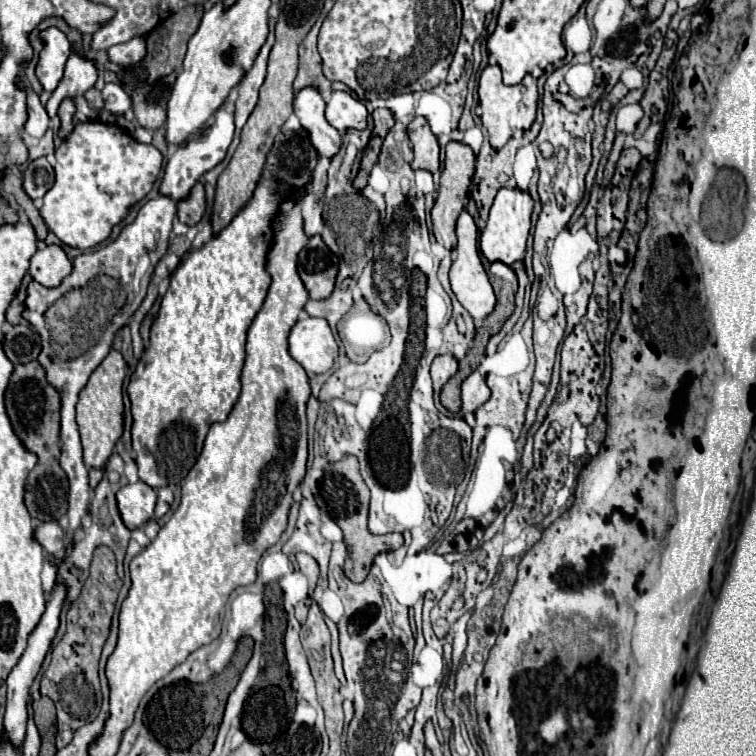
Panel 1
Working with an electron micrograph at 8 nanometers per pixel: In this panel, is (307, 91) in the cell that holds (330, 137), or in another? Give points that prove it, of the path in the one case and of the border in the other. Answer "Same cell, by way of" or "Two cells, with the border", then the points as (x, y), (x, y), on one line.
Same cell, by way of (332, 134), (316, 120)

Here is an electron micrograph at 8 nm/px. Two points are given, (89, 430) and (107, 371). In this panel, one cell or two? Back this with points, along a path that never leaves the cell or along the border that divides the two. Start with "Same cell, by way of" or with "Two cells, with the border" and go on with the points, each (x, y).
Same cell, by way of (107, 406)

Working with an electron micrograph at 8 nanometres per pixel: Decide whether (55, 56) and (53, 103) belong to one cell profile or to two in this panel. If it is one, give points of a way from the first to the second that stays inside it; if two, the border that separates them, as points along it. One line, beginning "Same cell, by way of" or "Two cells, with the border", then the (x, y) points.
Two cells, with the border (52, 93), (58, 87), (58, 84), (60, 84), (60, 82), (62, 81), (63, 73), (65, 72), (66, 62), (70, 57), (72, 48)

